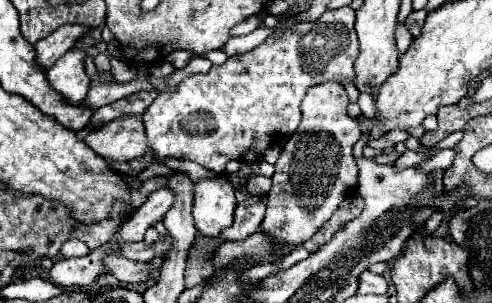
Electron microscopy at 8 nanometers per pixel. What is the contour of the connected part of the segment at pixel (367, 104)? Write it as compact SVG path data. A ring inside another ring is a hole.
M360 94L358 106L362 113L376 113L375 111L376 94Z

